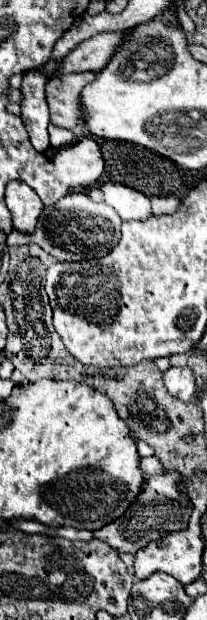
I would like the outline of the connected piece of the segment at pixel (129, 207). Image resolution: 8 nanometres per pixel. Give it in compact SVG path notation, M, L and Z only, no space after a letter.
M103 184L105 202L117 210L123 220L147 220L152 216L150 198L121 184Z

